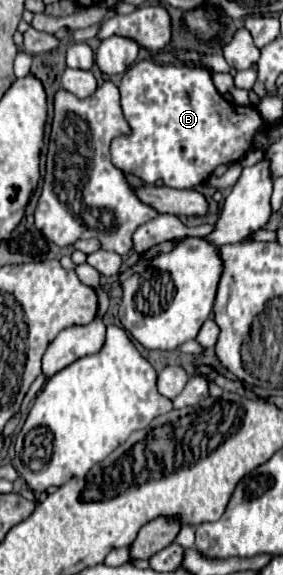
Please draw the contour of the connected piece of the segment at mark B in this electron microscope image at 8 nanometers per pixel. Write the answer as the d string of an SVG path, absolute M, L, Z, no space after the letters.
M141 60L127 68L119 82L119 90L123 116L133 128L133 134L129 138L115 138L111 142L111 160L121 172L133 174L147 184L161 180L169 188L195 190L219 164L237 162L241 156L245 156L245 152L253 146L255 132L265 128L263 118L259 116L255 106L233 106L231 102L227 102L217 92L211 74L201 68Z

